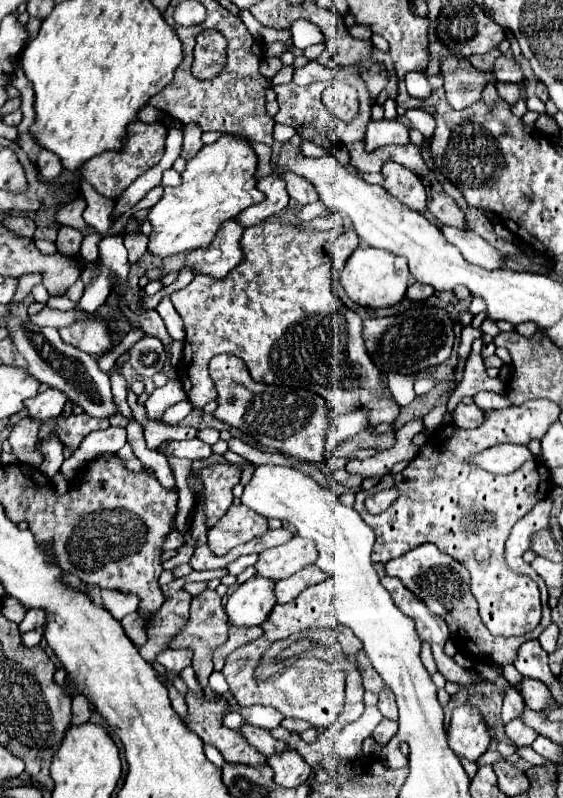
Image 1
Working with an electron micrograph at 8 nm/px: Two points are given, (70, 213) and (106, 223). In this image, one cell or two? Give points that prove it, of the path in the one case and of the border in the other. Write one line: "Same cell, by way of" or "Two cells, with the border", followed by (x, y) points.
Two cells, with the border (82, 196), (84, 196), (87, 202), (87, 208), (85, 209), (85, 212), (83, 212), (83, 218), (86, 224), (88, 224), (89, 226)

